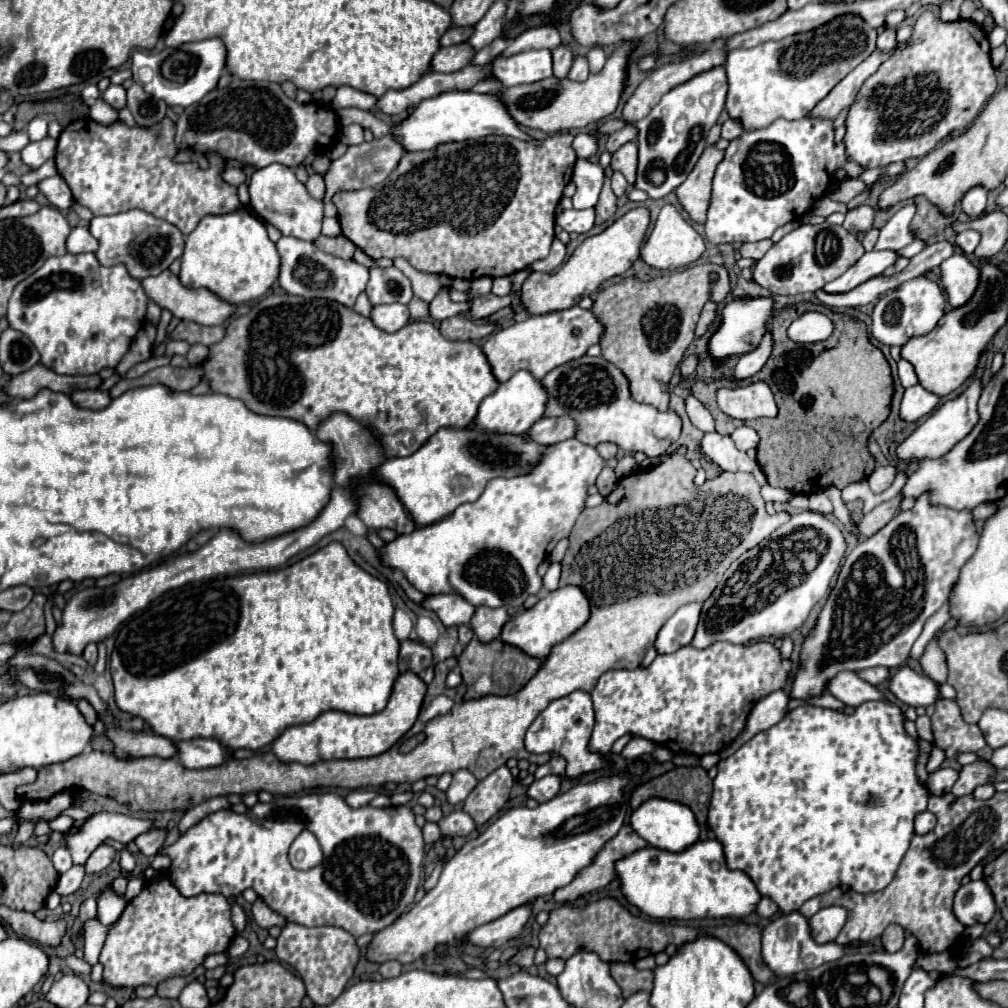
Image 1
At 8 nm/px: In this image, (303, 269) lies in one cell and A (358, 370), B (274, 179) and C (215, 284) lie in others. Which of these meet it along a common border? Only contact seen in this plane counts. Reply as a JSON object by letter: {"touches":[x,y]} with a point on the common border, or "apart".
{"A":{"touches":[318,297]},"B":{"touches":[298,238]},"C":{"touches":[279,261]}}

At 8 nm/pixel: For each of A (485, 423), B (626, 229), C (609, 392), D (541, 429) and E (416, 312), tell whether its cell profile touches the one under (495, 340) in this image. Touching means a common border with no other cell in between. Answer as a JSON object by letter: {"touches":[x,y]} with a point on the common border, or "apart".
{"A":{"touches":[522,369]},"B":{"touches":[555,311]},"C":{"touches":[563,363]},"D":"apart","E":"apart"}

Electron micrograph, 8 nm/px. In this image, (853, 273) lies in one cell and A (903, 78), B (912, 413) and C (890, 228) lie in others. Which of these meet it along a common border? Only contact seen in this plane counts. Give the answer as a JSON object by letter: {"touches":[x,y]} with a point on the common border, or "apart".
{"A":"apart","B":"apart","C":{"touches":[885,249]}}

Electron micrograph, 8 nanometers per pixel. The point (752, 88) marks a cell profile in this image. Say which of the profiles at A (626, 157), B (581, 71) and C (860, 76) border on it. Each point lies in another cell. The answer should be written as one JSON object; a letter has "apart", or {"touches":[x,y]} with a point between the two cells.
{"A":"apart","B":"apart","C":{"touches":[840,81]}}

